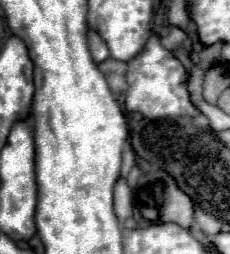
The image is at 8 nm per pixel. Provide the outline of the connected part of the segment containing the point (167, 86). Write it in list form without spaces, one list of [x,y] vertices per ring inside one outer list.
[[[153,34],[145,50],[137,54],[133,60],[129,60],[129,70],[127,70],[127,100],[125,108],[131,112],[141,112],[149,120],[157,118],[169,118],[169,116],[197,116],[199,110],[189,102],[189,92],[187,92],[187,74],[177,58],[173,58],[161,44],[159,38]]]

